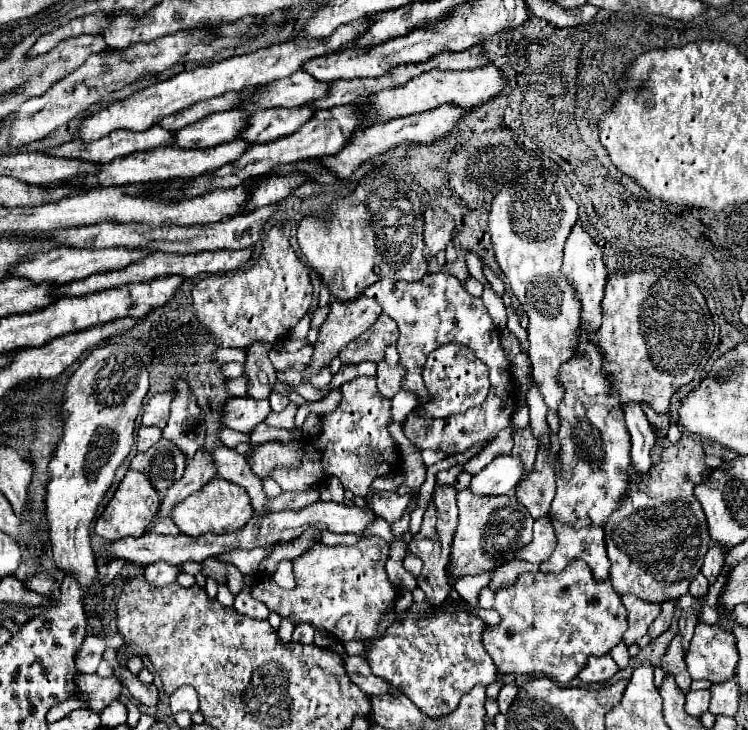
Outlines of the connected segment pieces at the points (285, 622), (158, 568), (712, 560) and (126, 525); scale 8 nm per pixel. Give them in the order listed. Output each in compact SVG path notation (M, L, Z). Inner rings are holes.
M291 616L281 618L281 626L279 626L279 638L281 638L281 642L291 642L293 628L295 628L295 624L293 624Z
M159 562L159 564L149 564L145 570L143 570L143 576L145 580L151 584L151 586L165 586L165 584L171 584L175 582L175 576L179 574L177 566L169 566L165 562Z
M709 546L709 552L705 554L705 562L703 562L703 576L713 584L717 574L721 572L721 566L723 566L723 556L725 556L725 550L721 546Z
M129 470L125 478L119 482L111 502L105 506L103 514L95 522L95 534L105 540L119 540L125 536L141 536L153 522L155 512L159 510L159 494L153 492L153 486L145 478L145 474Z

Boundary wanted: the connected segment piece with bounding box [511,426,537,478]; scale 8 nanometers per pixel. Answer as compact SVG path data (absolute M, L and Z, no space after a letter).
M529 426L525 430L519 430L515 436L513 436L513 450L511 450L511 456L519 458L525 466L525 478L533 472L533 464L535 464L535 456L537 456L537 440L533 438Z

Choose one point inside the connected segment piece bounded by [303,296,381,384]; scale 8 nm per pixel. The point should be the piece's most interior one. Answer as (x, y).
(344, 322)

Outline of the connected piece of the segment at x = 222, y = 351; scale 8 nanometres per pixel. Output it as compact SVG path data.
M217 348L213 352L213 360L219 364L227 362L243 362L245 360L245 350L243 348Z

